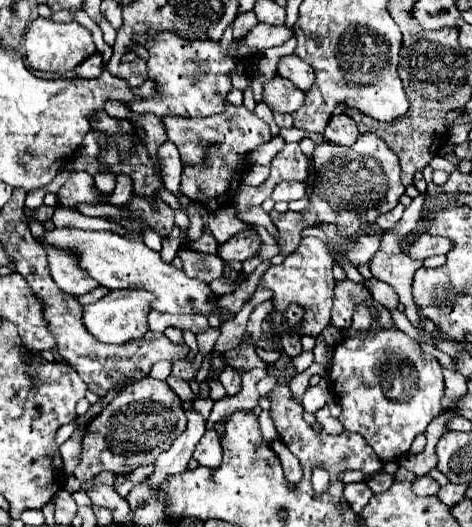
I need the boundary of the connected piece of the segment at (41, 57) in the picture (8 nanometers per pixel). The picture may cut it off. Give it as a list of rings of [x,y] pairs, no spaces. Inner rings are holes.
[[[35,18],[25,34],[25,56],[27,62],[33,70],[41,72],[55,72],[55,74],[65,74],[79,66],[83,60],[93,56],[97,52],[91,32],[83,28],[79,22],[69,22],[69,24],[59,24],[53,20],[45,18]]]

